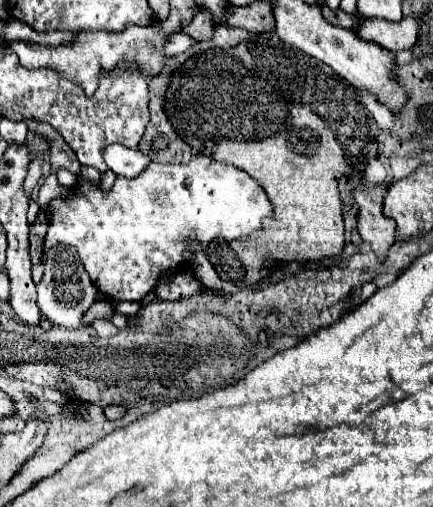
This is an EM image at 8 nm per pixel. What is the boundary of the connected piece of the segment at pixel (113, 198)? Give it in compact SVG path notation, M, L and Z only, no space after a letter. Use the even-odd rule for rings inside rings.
M202 154L194 156L190 164L152 162L140 176L132 180L118 176L108 192L104 192L96 184L82 182L76 184L68 196L52 200L46 210L50 224L44 238L44 254L52 246L72 244L78 250L82 264L90 274L94 286L104 298L112 302L122 302L122 300L140 302L148 292L152 292L162 274L176 272L188 262L190 250L184 242L188 240L192 230L196 232L202 246L220 236L224 240L236 240L260 228L262 220L270 214L272 206L264 190L240 168L216 162Z

